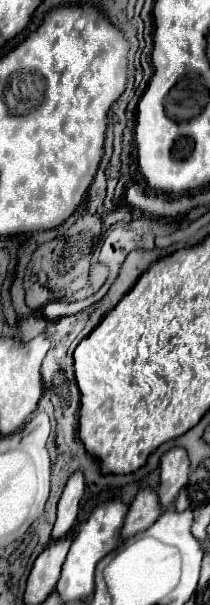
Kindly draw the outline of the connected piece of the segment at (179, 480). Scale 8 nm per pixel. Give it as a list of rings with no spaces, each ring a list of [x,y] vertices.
[[[171,448],[161,456],[161,480],[157,486],[161,508],[173,506],[179,490],[189,480],[189,458],[183,448]]]

